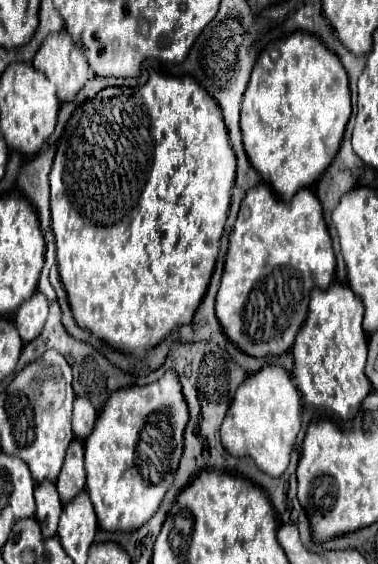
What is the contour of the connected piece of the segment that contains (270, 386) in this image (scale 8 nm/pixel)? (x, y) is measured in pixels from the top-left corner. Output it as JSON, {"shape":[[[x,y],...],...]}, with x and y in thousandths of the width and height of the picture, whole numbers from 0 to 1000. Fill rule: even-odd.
{"shape":[[[701,647],[632,683],[585,754],[590,793],[627,807],[659,807],[690,835],[738,846],[765,824],[765,803],[796,761],[796,700],[770,665],[738,647]]]}

